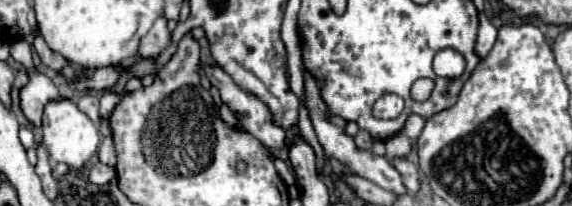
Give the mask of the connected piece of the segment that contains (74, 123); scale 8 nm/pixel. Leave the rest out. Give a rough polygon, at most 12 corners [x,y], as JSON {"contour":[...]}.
{"contour":[[68,99],[46,105],[42,145],[74,171],[100,145],[94,125]]}

